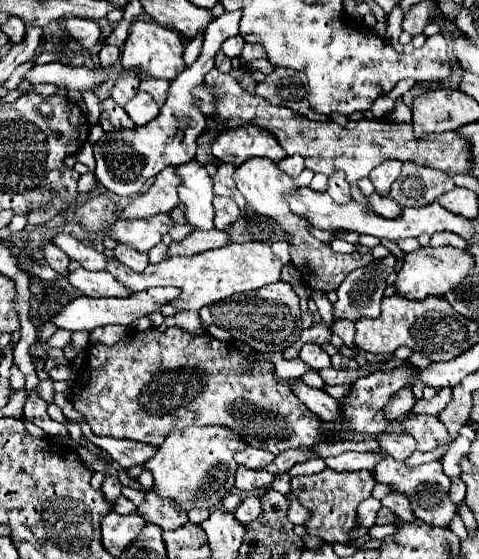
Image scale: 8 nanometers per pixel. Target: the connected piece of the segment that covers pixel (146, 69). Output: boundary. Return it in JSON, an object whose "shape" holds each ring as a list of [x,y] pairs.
{"shape":[[[136,20],[130,26],[128,38],[122,46],[122,66],[124,68],[132,68],[132,66],[140,66],[142,74],[148,76],[156,76],[156,78],[176,78],[178,72],[184,70],[184,60],[182,60],[182,36],[170,28],[164,28],[160,24],[156,24],[154,20]]]}

